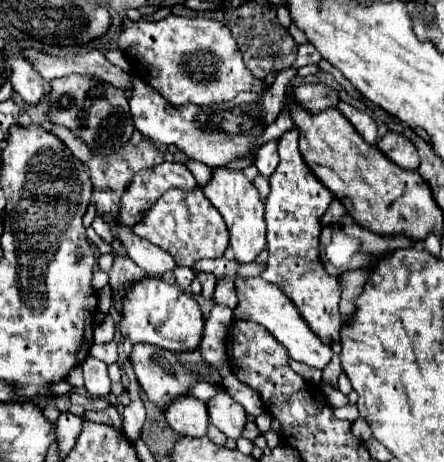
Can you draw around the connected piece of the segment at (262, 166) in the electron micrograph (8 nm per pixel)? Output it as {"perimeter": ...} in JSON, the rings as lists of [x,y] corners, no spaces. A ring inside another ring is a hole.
{"perimeter":[[[268,141],[264,143],[258,153],[256,153],[256,167],[262,175],[270,177],[274,173],[274,169],[278,167],[278,141]]]}

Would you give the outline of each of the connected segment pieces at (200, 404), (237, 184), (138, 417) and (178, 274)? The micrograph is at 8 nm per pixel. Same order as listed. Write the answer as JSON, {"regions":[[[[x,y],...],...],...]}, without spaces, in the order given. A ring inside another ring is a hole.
{"regions":[[[[192,395],[172,399],[164,411],[164,417],[178,435],[188,437],[204,437],[210,423],[206,403]]],[[[214,167],[210,181],[202,187],[206,199],[220,211],[228,225],[230,245],[240,263],[252,263],[262,249],[266,247],[266,221],[264,221],[264,201],[260,199],[258,189],[244,177],[242,171],[228,167]]],[[[128,357],[120,361],[122,365],[122,371],[124,375],[130,379],[130,387],[128,387],[128,393],[130,393],[130,405],[124,407],[124,413],[122,413],[122,429],[126,433],[126,437],[130,441],[138,441],[140,435],[142,435],[142,427],[144,427],[144,421],[146,421],[146,409],[144,409],[144,403],[140,401],[138,397],[138,381],[134,377],[134,371],[128,363]]],[[[174,267],[174,269],[172,269],[172,275],[174,275],[174,279],[176,279],[176,283],[178,283],[180,287],[188,287],[188,285],[192,283],[192,279],[196,277],[194,271],[188,269],[188,267]]]]}

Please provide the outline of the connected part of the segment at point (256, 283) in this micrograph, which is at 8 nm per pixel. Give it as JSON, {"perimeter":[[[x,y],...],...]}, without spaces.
{"perimeter":[[[262,277],[234,279],[234,285],[236,285],[236,295],[238,295],[234,319],[254,321],[254,323],[266,327],[282,345],[286,345],[286,349],[294,361],[302,361],[316,369],[324,369],[330,363],[334,353],[330,351],[330,347],[326,343],[322,343],[318,339],[318,335],[314,335],[314,331],[310,331],[310,327],[306,327],[306,321],[302,319],[302,315],[298,315],[298,309],[294,307],[290,297],[278,285],[268,283]]]}

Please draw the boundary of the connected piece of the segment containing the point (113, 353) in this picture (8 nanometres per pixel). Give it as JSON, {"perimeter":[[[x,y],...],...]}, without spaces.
{"perimeter":[[[110,341],[110,343],[104,343],[104,345],[92,345],[90,349],[90,355],[94,355],[94,359],[100,359],[104,361],[106,365],[112,365],[118,361],[118,343],[116,341]]]}

